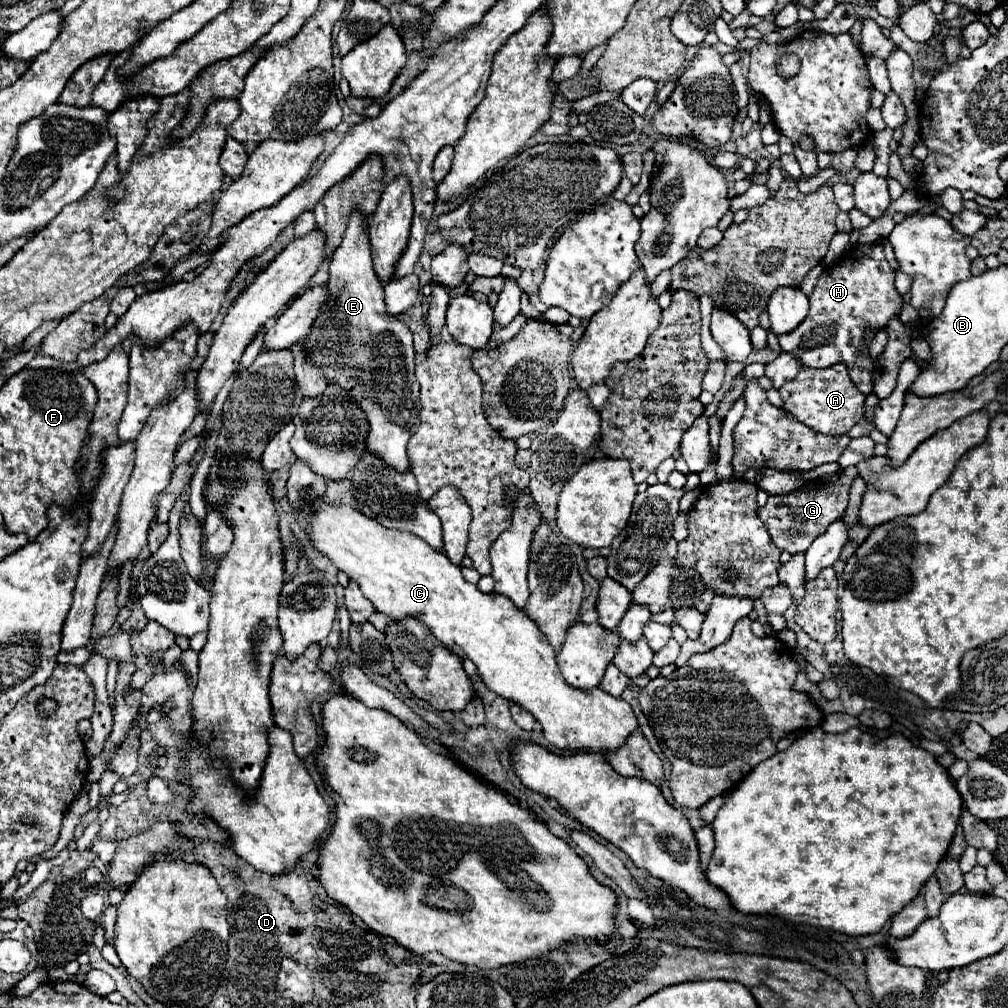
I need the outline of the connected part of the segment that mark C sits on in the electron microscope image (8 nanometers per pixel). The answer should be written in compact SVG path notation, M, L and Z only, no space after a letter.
M320 503L312 517L308 519L308 537L312 547L330 559L340 571L344 571L350 579L360 583L362 593L372 601L376 611L388 615L390 619L402 617L416 617L430 627L434 637L448 647L460 659L470 659L476 665L478 675L482 677L484 685L526 707L536 721L542 725L542 733L556 749L568 751L616 751L624 741L626 735L638 729L638 721L624 699L616 699L606 695L600 687L594 689L576 689L568 685L556 665L556 653L550 647L548 639L538 631L538 625L524 613L514 607L504 595L486 595L474 583L468 583L462 577L458 565L450 563L444 553L434 551L430 545L422 543L422 539L400 533L396 529L386 529L376 519L366 517L362 511L356 511L350 505L334 505L334 503Z

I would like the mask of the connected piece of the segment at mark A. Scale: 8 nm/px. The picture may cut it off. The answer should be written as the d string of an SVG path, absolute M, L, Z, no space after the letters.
M842 365L828 367L826 371L804 367L798 373L798 379L784 383L784 387L778 391L784 399L784 409L790 411L800 423L816 429L818 433L848 433L864 417L864 395L854 387L854 383L850 383L846 367Z

